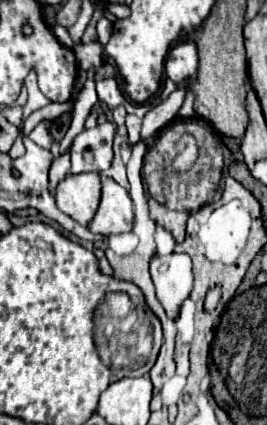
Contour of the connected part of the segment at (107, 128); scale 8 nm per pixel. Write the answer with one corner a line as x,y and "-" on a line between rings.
105,121
93,129
83,129
71,147
71,171
69,173
101,173
105,169
109,169
111,159
113,159
113,137
115,137
115,123
113,121

